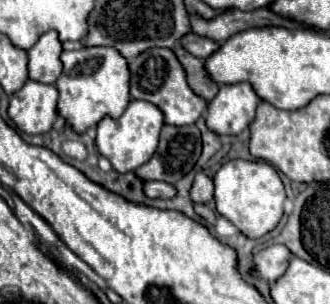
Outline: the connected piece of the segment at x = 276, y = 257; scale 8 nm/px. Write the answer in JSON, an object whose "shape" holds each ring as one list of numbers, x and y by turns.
{"shape":[[273,244,273,246,263,248,261,252,253,254,253,264,255,264,253,276,259,276,267,282,277,280,279,276,285,274,291,256,293,254,289,252,289,248,281,246,281,244]]}

